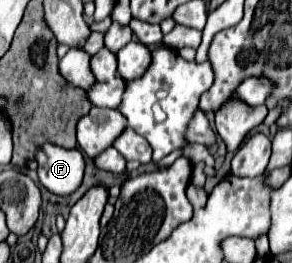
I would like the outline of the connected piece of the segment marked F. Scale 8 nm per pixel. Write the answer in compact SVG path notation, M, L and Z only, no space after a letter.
M46 143L38 153L40 183L54 195L72 195L84 177L84 159L78 149L64 149Z

